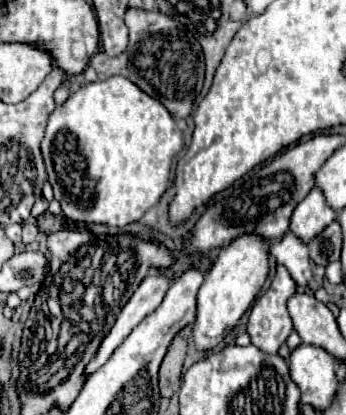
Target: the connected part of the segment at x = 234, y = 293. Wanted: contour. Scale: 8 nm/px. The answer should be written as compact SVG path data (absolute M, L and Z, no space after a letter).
M243 234L235 238L229 246L221 248L213 268L205 274L205 282L197 294L197 318L193 324L193 348L197 352L207 352L215 348L247 312L255 296L269 274L269 250L263 238L255 234Z

